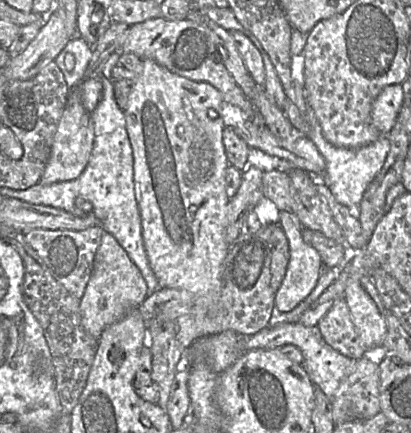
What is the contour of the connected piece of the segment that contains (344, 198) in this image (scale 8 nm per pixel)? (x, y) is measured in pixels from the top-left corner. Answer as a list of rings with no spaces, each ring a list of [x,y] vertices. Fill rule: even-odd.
[[[303,53],[292,56],[291,78],[296,95],[296,105],[309,124],[308,138],[315,144],[326,162],[326,169],[321,176],[321,180],[329,188],[335,199],[340,204],[345,205],[350,210],[356,210],[359,207],[367,187],[385,163],[390,151],[390,141],[388,137],[380,136],[373,143],[357,149],[340,148],[330,144],[324,138],[321,126],[305,99],[304,62],[305,59]]]

